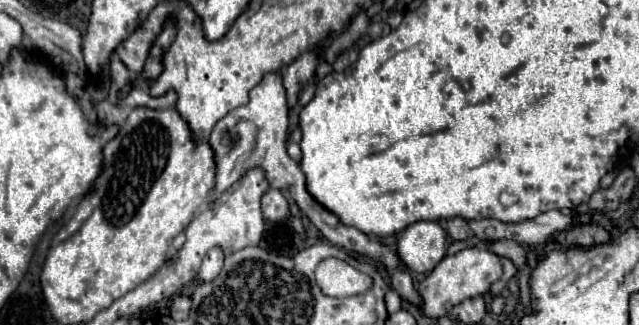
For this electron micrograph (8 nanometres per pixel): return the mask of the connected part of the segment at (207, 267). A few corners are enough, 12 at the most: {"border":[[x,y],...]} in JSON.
{"border":[[210,249],[202,261],[198,279],[210,283],[224,263],[220,249]]}

